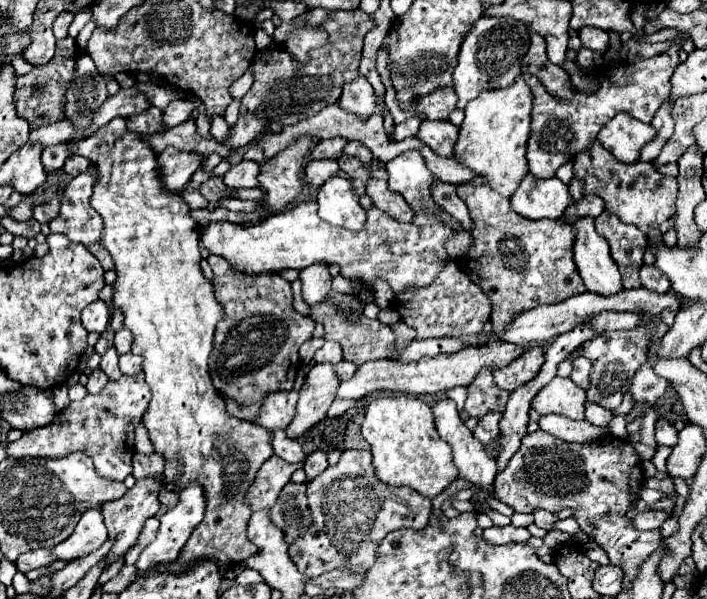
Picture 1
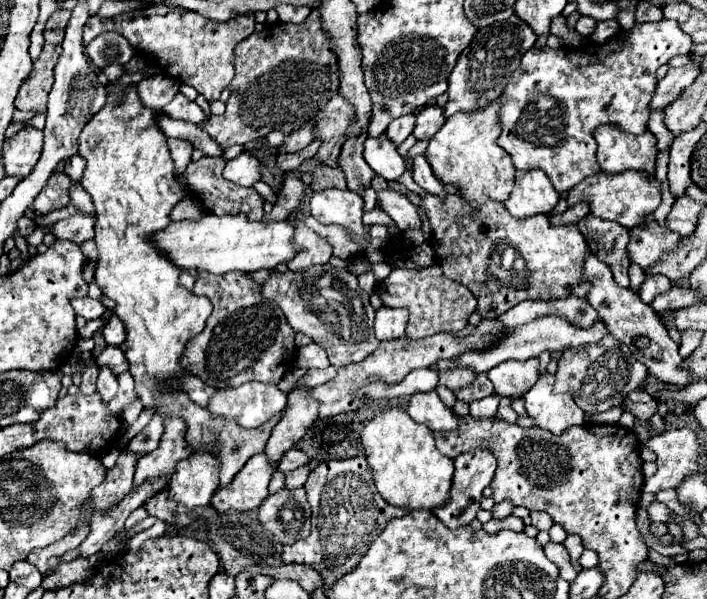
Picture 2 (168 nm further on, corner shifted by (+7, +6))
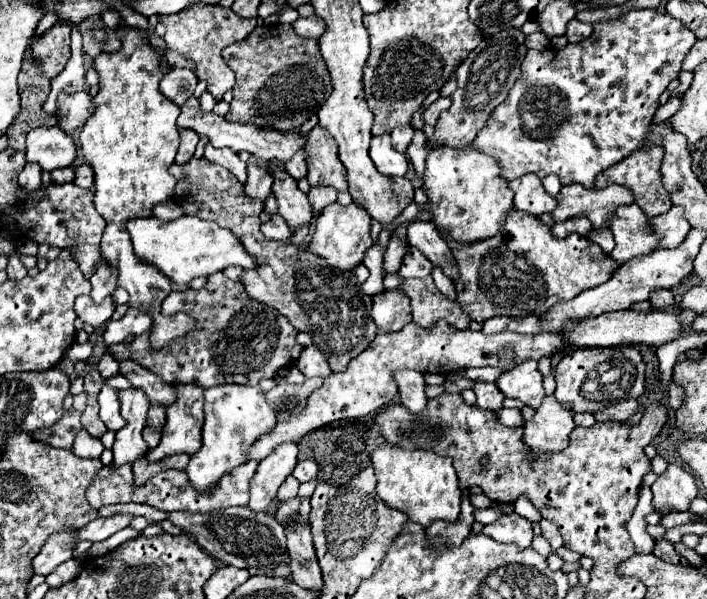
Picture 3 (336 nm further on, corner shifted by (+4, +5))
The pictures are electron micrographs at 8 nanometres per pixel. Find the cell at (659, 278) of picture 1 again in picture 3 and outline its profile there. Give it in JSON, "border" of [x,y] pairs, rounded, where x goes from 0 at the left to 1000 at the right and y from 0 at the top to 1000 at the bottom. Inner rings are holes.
{"border":[[[929,484],[929,487],[921,491],[918,504],[921,504],[924,514],[946,514],[946,511],[955,508],[955,497],[952,497],[949,484]]]}

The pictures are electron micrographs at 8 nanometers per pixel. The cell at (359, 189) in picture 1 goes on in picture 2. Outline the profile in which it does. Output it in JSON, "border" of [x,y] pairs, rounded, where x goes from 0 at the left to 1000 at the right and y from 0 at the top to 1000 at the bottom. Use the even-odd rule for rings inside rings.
{"border":[[[453,275],[453,279],[444,282],[441,316],[444,316],[444,319],[455,319],[455,316],[461,316],[461,312],[489,316],[489,299],[487,299],[487,285],[484,285],[484,279]]]}

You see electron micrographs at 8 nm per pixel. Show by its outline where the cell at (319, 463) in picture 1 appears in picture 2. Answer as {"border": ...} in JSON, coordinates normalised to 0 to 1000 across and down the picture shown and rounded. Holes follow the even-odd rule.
{"border":[[[430,776],[430,780],[421,780],[419,786],[410,786],[410,790],[405,793],[405,813],[407,813],[407,816],[427,813],[427,810],[433,806],[433,796],[436,796],[436,790],[438,790],[438,780],[436,780],[436,776]]]}

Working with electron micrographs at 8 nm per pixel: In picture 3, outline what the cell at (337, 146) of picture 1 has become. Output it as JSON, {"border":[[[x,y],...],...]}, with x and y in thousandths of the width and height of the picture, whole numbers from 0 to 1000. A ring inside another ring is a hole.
{"border":[[[420,254],[420,257],[417,257],[417,260],[403,274],[403,284],[406,284],[414,297],[420,297],[420,301],[431,297],[431,290],[434,290],[434,277],[431,277],[429,254]]]}

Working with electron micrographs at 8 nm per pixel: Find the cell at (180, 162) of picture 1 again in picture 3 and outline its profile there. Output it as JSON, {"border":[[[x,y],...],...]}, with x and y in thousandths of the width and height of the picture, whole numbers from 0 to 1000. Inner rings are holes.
{"border":[[[253,214],[253,227],[256,227],[256,240],[253,240],[253,254],[250,254],[248,270],[262,274],[264,267],[273,264],[273,254],[276,254],[279,237],[281,237],[281,224],[262,217],[262,214]]]}

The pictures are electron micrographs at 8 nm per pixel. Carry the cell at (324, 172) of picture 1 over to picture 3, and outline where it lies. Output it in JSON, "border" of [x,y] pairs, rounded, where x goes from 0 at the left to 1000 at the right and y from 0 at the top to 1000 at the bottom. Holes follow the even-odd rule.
{"border":[[[392,357],[392,361],[383,364],[380,371],[375,371],[375,374],[369,377],[369,387],[375,391],[375,397],[392,401],[392,404],[403,404],[403,401],[409,401],[412,391],[414,391],[397,357]]]}

